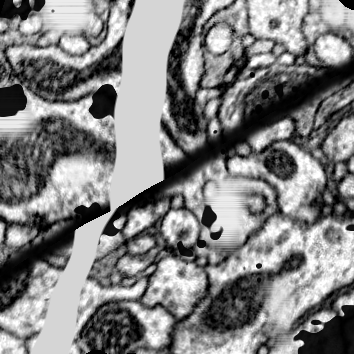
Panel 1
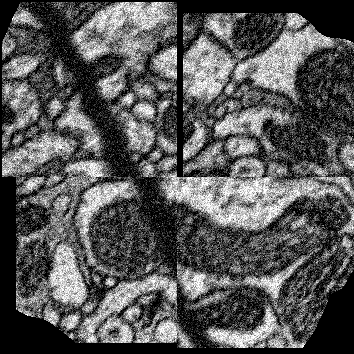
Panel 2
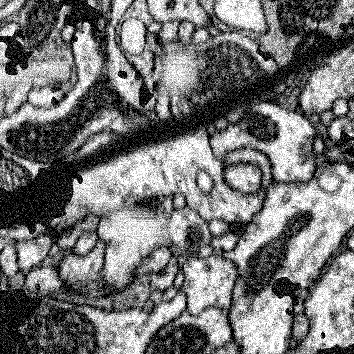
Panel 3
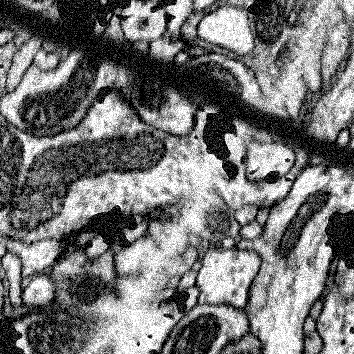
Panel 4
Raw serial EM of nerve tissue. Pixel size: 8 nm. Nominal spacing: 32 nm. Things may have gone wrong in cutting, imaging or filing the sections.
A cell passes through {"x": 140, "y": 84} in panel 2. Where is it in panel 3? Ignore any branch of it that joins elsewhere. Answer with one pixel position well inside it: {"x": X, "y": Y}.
{"x": 227, "y": 243}

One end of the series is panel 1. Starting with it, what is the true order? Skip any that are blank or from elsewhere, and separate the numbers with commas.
1, 3, 4, 2

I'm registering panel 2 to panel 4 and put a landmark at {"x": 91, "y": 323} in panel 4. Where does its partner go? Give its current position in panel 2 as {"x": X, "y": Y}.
{"x": 301, "y": 111}

